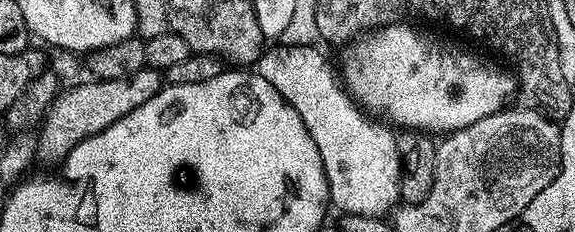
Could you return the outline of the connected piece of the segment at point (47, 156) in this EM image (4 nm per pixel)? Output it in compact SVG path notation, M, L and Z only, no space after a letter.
M148 66L123 79L90 82L79 83L68 91L60 90L47 108L41 119L43 128L39 131L39 143L37 139L37 159L41 162L62 164L78 143L85 141L90 135L101 133L113 121L125 119L129 113L133 113L133 109L145 105L149 97L153 97L165 86L164 76Z

